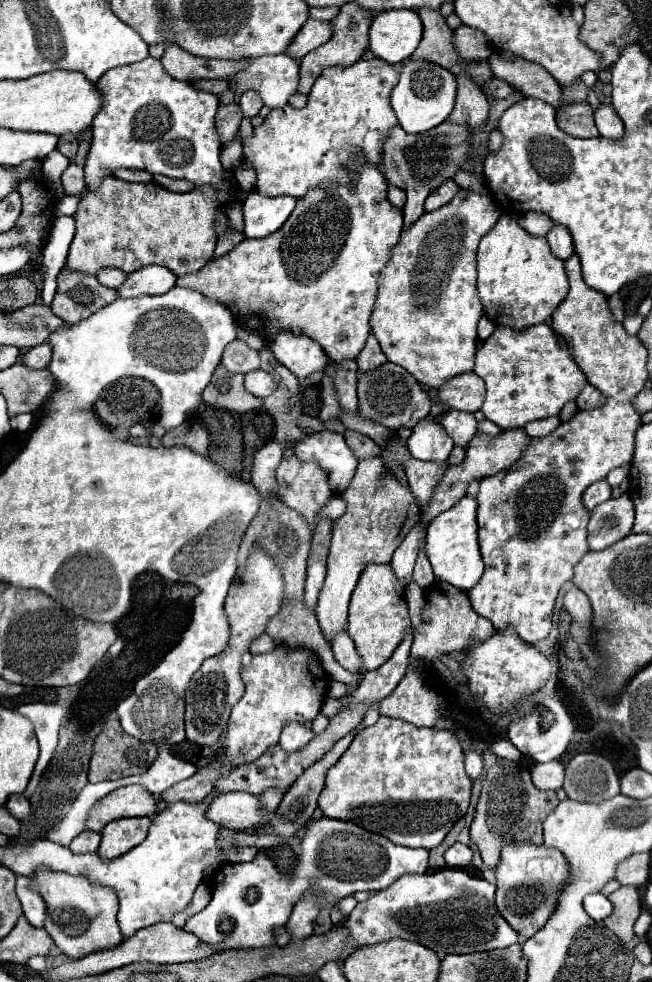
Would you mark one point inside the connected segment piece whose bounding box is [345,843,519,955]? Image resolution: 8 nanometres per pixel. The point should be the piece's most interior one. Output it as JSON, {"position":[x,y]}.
{"position":[448,911]}

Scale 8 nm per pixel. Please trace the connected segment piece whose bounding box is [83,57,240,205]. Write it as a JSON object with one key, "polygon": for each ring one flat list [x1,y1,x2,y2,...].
{"polygon":[[153,57,109,69,95,87,103,103,91,123,93,139,83,167,87,191,99,189,103,179,115,169,143,169,153,175,187,179,195,187,205,183,217,185,223,205,236,199,238,182,234,177,232,185,233,178,227,178,228,172,219,161,221,139,215,127,219,103,213,93,197,91,189,83,169,77,161,61]]}

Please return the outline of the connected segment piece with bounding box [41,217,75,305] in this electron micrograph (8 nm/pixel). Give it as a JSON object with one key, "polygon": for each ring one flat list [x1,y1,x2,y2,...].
{"polygon":[[57,217,51,225,51,233,43,251,43,267,47,271,45,275,45,285,41,291,41,303,43,305,51,305,53,295,55,295,55,277,61,271,61,267,65,265,67,259,67,249,73,241,75,235,75,219,73,217]]}

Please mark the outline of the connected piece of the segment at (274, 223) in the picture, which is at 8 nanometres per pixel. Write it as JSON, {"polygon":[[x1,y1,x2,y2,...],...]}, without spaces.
{"polygon":[[255,191,249,193,243,201,243,233,249,239,261,239,275,233,293,213,295,201,293,197,263,197]]}

